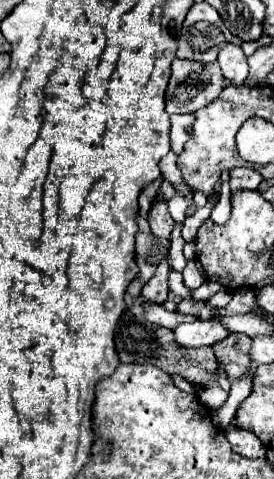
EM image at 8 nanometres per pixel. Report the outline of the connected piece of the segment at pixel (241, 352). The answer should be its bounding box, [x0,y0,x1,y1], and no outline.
[212,333,252,383]

